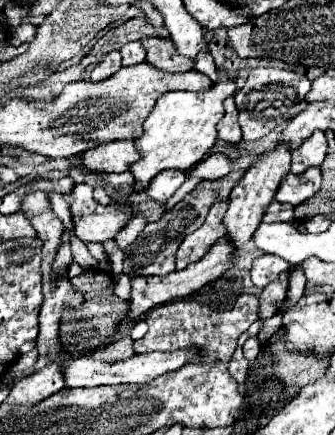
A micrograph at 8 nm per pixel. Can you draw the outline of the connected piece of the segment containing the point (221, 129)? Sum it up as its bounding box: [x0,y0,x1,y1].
[218,95,242,145]

